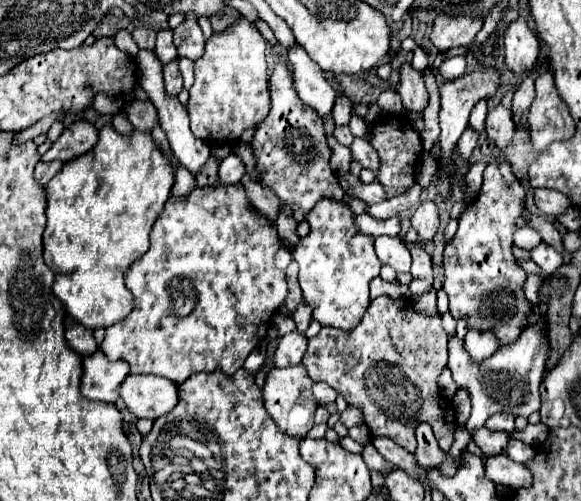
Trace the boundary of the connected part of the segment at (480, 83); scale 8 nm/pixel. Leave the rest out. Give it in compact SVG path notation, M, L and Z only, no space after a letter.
M478 67L454 81L448 81L448 83L442 83L440 85L440 157L442 157L442 165L444 171L454 171L452 163L450 163L450 153L454 151L456 147L456 141L460 139L460 135L464 133L466 125L468 125L468 115L470 111L474 109L474 105L480 101L480 99L490 99L500 87L500 73L492 67Z

